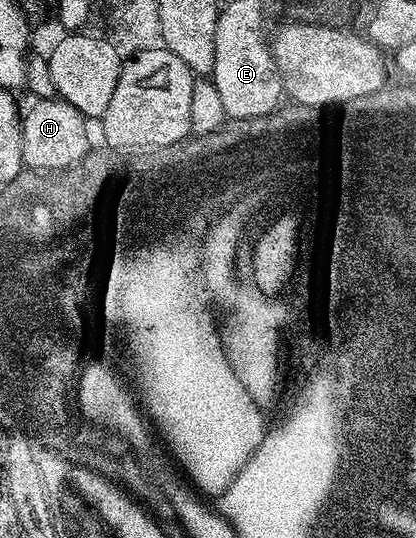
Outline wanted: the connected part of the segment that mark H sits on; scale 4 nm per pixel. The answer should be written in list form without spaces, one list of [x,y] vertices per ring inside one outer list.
[[[49,96],[25,107],[21,115],[22,135],[20,152],[23,167],[28,169],[64,169],[67,164],[77,160],[92,149],[90,134],[86,131],[88,120],[72,104],[62,98]]]

